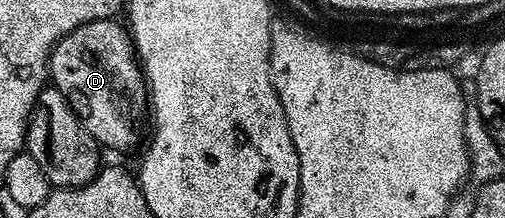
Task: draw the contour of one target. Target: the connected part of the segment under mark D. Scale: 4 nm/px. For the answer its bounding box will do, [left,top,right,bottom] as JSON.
[48,18,142,151]

